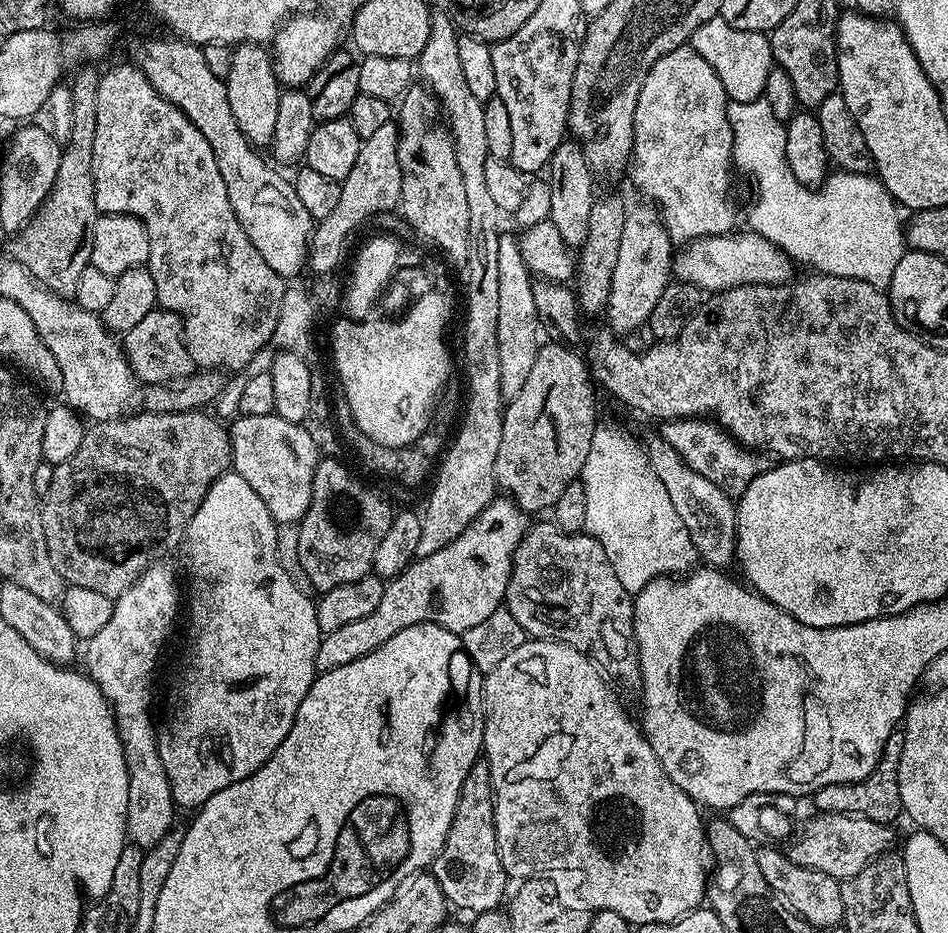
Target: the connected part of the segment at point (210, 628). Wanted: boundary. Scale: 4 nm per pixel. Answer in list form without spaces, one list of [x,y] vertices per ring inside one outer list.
[[[229,470],[206,490],[206,498],[194,510],[194,518],[190,518],[184,531],[182,553],[188,571],[186,616],[188,612],[192,657],[184,681],[172,696],[172,713],[156,734],[158,758],[162,758],[162,770],[166,770],[177,809],[199,808],[218,790],[242,782],[242,778],[265,764],[282,746],[282,738],[290,734],[298,706],[302,706],[306,690],[318,675],[316,655],[322,633],[316,605],[309,593],[290,582],[290,574],[281,566],[277,527],[270,510],[266,510],[266,502],[254,494],[250,482]]]

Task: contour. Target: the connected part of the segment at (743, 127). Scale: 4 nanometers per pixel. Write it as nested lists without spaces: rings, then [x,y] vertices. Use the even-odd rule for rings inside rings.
[[[763,98],[754,102],[728,102],[730,130],[734,134],[732,158],[737,169],[748,172],[752,184],[756,187],[756,197],[752,200],[752,209],[748,212],[747,227],[778,246],[793,261],[808,260],[815,273],[825,276],[854,278],[870,282],[870,286],[887,289],[890,278],[894,278],[894,269],[902,262],[906,251],[906,224],[900,215],[901,209],[896,199],[886,190],[886,186],[875,175],[856,176],[852,172],[833,171],[827,177],[826,186],[809,186],[796,177],[786,162],[785,121],[779,120]]]

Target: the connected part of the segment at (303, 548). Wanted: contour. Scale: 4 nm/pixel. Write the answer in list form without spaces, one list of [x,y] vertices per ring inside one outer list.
[[[324,458],[317,464],[310,506],[298,521],[298,556],[302,570],[306,570],[306,578],[310,578],[313,589],[320,594],[334,590],[334,586],[346,586],[346,582],[358,582],[358,578],[372,572],[374,554],[378,551],[386,530],[390,530],[394,515],[394,508],[370,485],[363,484],[342,461],[340,458]]]

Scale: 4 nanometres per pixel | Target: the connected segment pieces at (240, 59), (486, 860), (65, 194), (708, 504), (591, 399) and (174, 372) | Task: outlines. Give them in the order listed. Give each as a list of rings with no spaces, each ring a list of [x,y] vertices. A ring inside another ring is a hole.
[[[247,42],[235,45],[232,48],[230,58],[230,70],[224,80],[226,86],[226,98],[230,98],[230,110],[234,113],[234,120],[246,134],[246,138],[254,146],[271,145],[274,134],[274,122],[278,119],[278,98],[282,91],[282,85],[276,79],[276,71],[272,69],[272,53],[264,44],[249,44]]]
[[[481,758],[470,766],[466,782],[462,782],[458,806],[450,822],[446,842],[430,865],[431,874],[436,877],[442,894],[453,909],[461,908],[471,914],[490,912],[501,907],[509,891],[510,878],[502,866],[502,858],[498,858],[498,838],[494,832],[495,801],[488,761]]]
[[[80,66],[75,69],[76,77],[70,81],[72,101],[74,102],[74,122],[70,122],[70,138],[63,141],[58,162],[58,176],[45,196],[44,203],[24,224],[19,232],[11,237],[7,255],[16,259],[29,271],[34,279],[44,284],[50,291],[65,298],[75,297],[79,288],[79,278],[92,262],[92,243],[94,242],[94,222],[98,215],[94,198],[94,178],[92,177],[92,143],[94,126],[98,123],[98,82],[102,75],[96,66]]]
[[[656,434],[646,444],[648,461],[658,474],[662,486],[666,486],[666,494],[670,494],[670,502],[682,518],[682,526],[690,534],[690,542],[694,542],[696,555],[705,565],[717,570],[727,569],[736,559],[736,505],[733,497],[722,491],[710,478],[702,478],[698,470],[690,470],[690,466],[680,457],[678,450],[664,440],[663,435]]]
[[[564,342],[541,343],[534,366],[526,383],[513,400],[507,401],[502,422],[502,442],[498,442],[498,458],[494,462],[497,489],[513,500],[522,512],[535,514],[551,509],[566,486],[577,483],[586,454],[590,454],[590,438],[598,426],[596,392],[588,365],[575,347]]]
[[[156,307],[153,312],[146,314],[142,322],[134,325],[134,330],[123,333],[123,353],[129,366],[145,385],[171,385],[191,376],[194,365],[186,350],[184,341],[184,322],[177,312]]]

